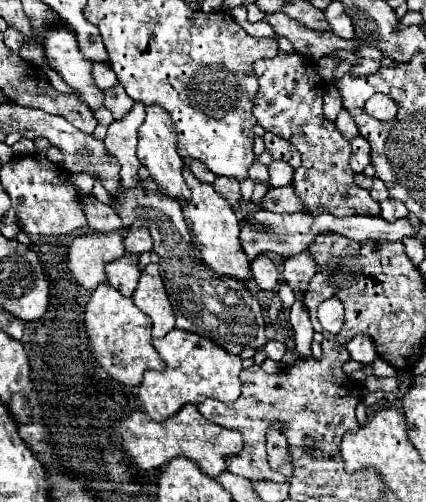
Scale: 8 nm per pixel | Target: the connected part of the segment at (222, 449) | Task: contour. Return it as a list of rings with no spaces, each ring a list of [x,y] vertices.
[[[191,403],[181,407],[173,417],[165,419],[165,423],[153,421],[143,411],[133,411],[125,419],[111,421],[111,435],[141,471],[163,467],[173,457],[187,457],[195,461],[203,473],[217,477],[221,471],[225,471],[225,455],[233,455],[243,447],[239,431],[207,421]]]

